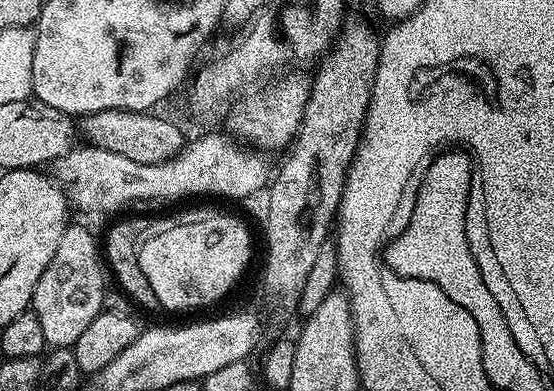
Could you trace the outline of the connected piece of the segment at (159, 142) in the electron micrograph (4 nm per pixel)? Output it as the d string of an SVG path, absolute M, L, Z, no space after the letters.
M109 109L108 111L98 111L92 115L82 116L78 120L77 127L88 144L92 147L100 147L113 153L121 153L121 157L129 157L129 161L141 161L141 165L153 165L154 163L167 163L178 151L183 150L185 138L183 131L175 123L170 123L167 119L155 115L159 113L148 113L145 111L118 111Z

